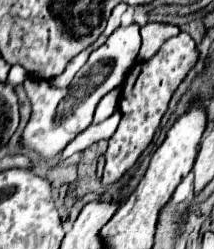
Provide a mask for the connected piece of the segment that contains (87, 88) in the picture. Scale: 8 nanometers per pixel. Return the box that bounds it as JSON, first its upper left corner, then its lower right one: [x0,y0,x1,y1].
[22,23,140,159]

